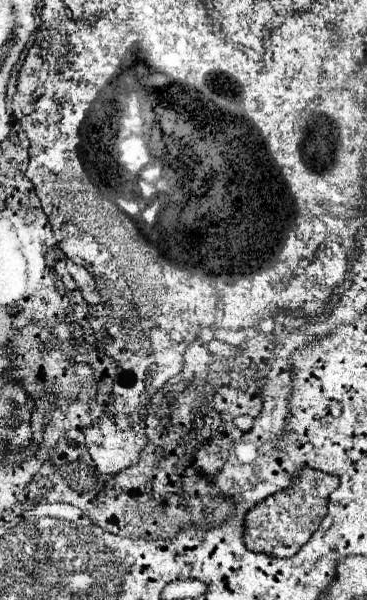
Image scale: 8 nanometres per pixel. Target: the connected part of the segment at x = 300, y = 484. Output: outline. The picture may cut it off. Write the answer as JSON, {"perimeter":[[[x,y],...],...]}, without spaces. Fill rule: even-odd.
{"perimeter":[[[299,471],[293,487],[267,497],[255,505],[245,517],[245,545],[255,553],[269,553],[275,557],[293,557],[315,533],[327,515],[329,495],[339,487],[339,479],[323,471]]]}

